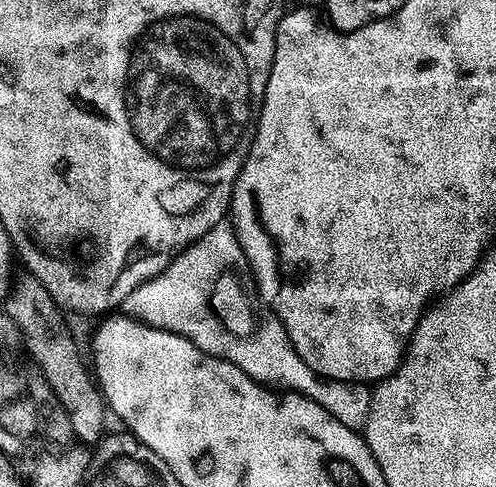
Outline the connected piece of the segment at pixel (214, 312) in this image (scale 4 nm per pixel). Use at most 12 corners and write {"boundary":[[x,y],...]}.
{"boundary":[[228,222],[123,311],[256,383],[311,397],[352,431],[364,383],[322,379],[261,302]]}

